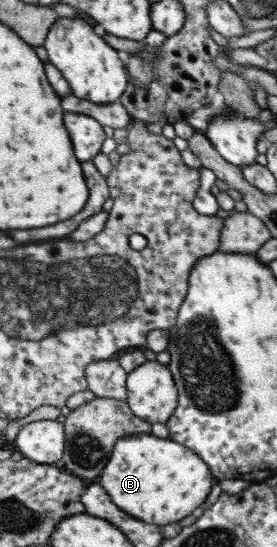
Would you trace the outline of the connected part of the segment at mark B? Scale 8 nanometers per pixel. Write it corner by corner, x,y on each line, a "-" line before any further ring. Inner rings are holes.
155,435
124,437
115,443
113,457
99,477
99,485
103,485
117,507
145,523
167,525
181,521
205,503
213,477
201,457
175,441
157,439

